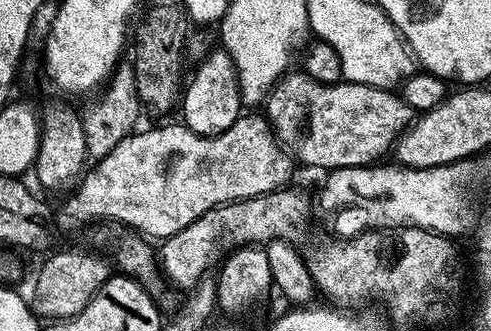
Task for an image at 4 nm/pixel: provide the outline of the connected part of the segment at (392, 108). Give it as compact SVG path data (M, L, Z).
M287 73L275 83L264 100L265 118L278 142L295 160L310 167L323 167L323 172L335 171L337 167L369 167L377 164L382 154L389 152L401 137L402 132L416 119L416 112L393 90L376 88L370 84L339 81L321 83L305 73Z

